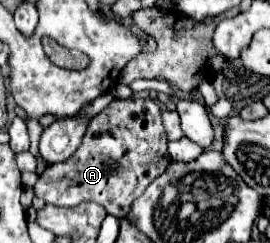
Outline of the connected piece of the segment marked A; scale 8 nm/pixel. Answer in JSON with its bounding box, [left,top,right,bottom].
[32,98,170,218]

